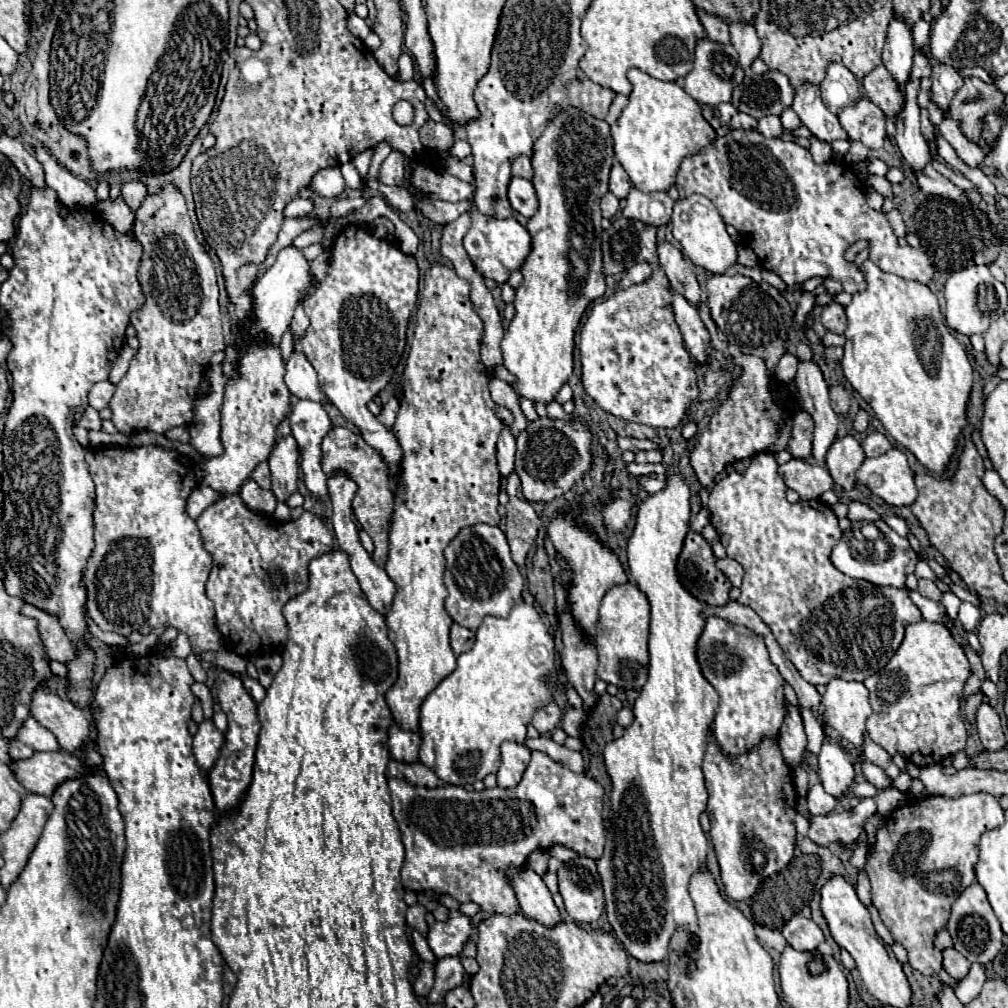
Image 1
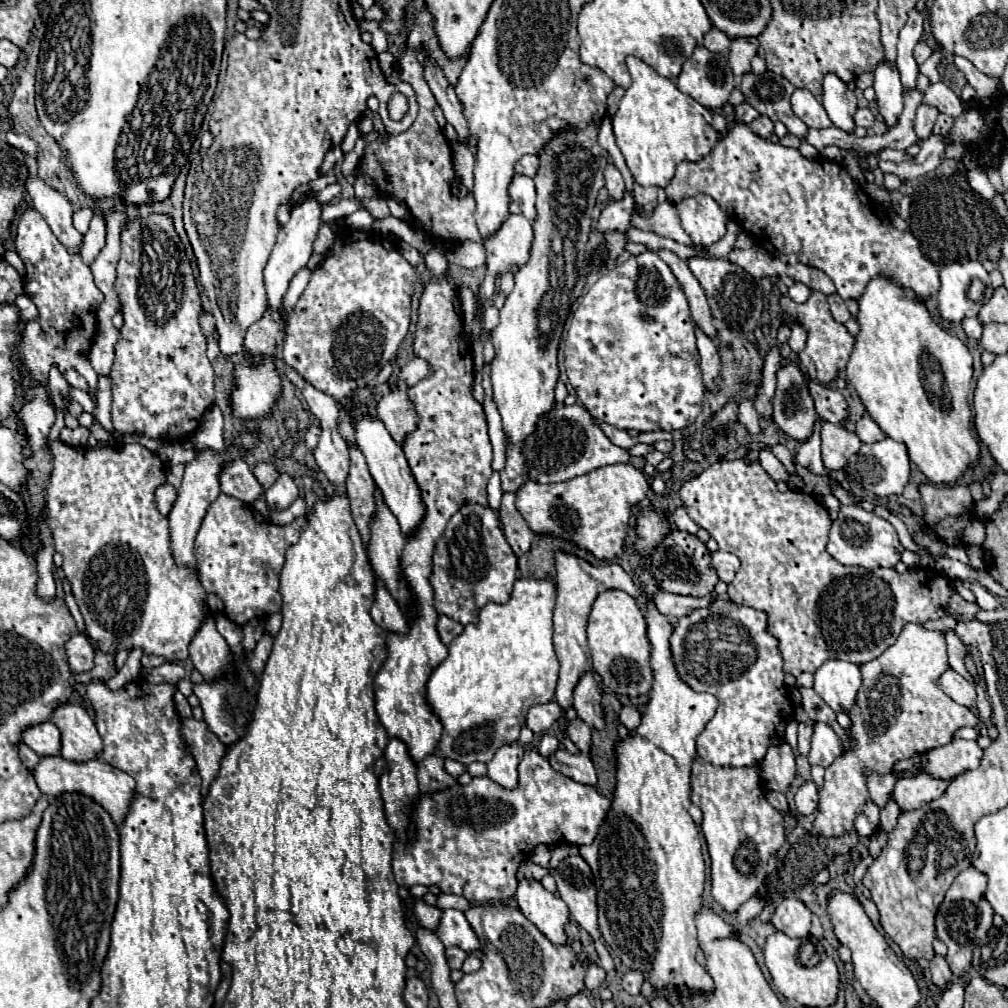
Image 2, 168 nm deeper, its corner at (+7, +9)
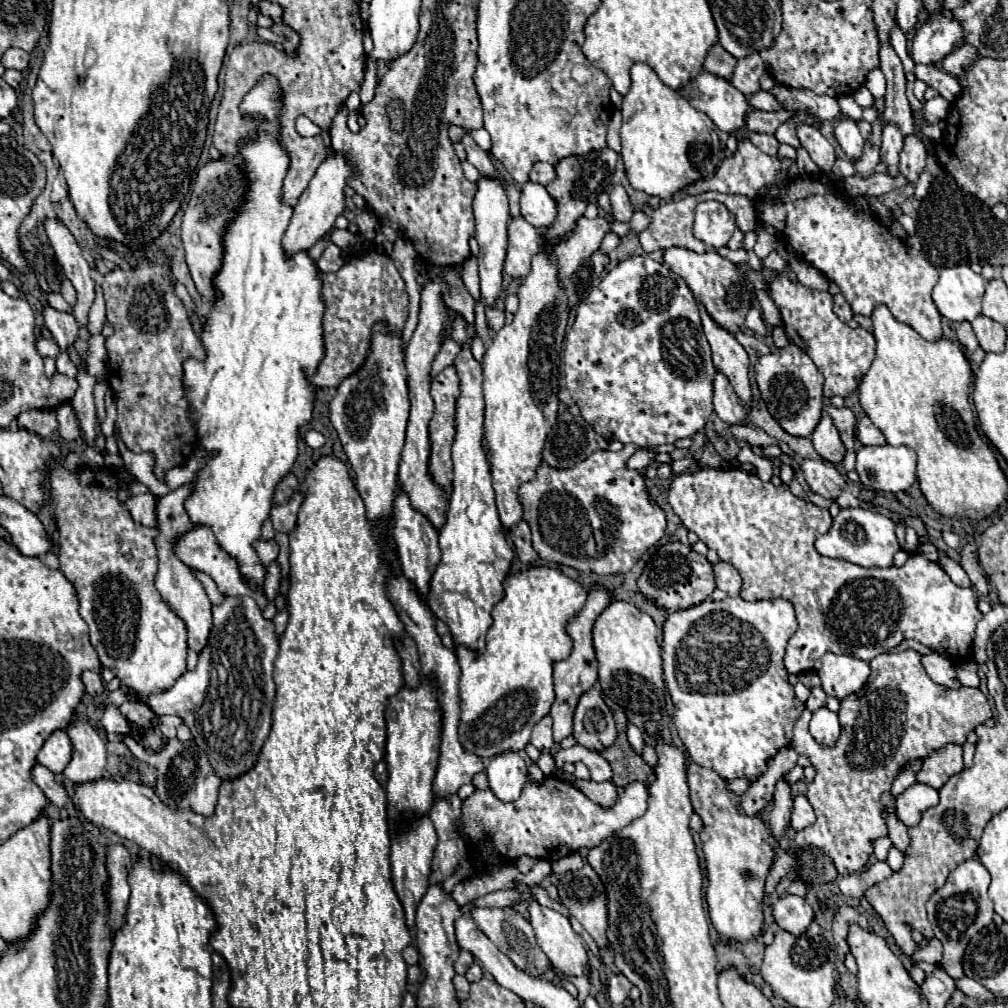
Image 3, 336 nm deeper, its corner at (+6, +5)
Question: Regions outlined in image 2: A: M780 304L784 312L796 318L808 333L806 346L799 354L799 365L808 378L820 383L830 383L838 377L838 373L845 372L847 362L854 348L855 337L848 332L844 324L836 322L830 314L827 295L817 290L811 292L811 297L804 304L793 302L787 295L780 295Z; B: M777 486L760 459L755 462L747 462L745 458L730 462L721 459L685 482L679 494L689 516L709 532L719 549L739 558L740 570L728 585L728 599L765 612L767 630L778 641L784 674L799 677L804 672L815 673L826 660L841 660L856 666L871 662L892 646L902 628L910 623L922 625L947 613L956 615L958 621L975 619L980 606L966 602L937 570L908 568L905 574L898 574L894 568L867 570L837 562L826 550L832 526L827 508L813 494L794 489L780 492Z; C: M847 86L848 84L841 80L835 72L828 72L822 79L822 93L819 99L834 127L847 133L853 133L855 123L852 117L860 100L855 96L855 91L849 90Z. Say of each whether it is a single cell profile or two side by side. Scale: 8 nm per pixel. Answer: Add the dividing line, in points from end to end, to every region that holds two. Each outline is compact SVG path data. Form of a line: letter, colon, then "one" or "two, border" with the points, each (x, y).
A: one
B: one
C: one

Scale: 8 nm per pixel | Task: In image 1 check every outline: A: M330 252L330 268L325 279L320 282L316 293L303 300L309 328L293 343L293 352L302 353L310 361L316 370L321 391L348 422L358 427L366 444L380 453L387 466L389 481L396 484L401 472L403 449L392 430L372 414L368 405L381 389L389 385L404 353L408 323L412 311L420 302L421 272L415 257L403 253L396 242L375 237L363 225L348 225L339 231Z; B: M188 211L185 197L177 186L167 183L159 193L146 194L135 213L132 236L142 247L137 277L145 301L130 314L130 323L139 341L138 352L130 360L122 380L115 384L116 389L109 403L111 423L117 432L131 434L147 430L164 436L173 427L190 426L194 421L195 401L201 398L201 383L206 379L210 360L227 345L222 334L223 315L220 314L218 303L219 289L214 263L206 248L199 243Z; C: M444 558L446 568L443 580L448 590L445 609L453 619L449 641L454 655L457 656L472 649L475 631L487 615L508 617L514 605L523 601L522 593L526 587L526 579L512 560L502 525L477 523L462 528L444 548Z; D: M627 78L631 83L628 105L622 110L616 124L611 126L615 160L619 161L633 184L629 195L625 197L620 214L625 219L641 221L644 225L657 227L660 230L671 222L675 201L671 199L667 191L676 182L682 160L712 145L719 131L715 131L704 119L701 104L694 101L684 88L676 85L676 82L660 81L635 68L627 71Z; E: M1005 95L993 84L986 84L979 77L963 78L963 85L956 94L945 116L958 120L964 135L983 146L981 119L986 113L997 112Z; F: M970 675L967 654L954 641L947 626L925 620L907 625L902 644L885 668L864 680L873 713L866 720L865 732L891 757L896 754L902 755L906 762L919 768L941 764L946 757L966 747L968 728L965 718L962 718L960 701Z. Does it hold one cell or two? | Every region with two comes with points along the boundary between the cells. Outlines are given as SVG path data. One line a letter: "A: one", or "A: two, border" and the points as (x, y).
A: one
B: one
C: two, border (453, 622), (457, 622), (474, 632)
D: two, border (633, 187), (636, 186), (645, 192), (655, 190), (664, 190), (666, 192)
E: one
F: one

